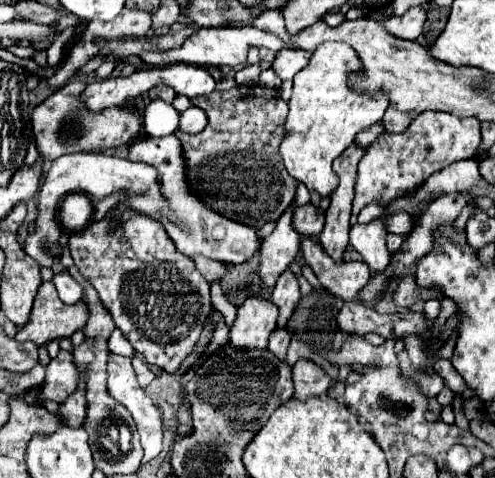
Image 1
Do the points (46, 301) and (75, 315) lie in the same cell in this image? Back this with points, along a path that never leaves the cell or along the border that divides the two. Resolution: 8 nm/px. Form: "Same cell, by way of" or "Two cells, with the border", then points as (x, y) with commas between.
Same cell, by way of (56, 318)

